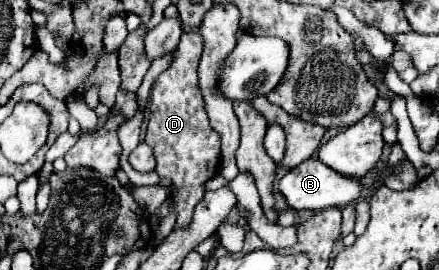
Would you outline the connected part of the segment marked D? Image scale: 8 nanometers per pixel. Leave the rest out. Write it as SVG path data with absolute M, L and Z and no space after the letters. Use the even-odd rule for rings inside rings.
M182 33L172 65L156 79L150 93L150 123L146 131L146 143L154 149L156 173L160 177L172 179L172 185L176 187L176 193L172 195L178 211L176 229L190 225L194 207L202 201L204 195L202 183L218 175L220 161L220 137L208 123L204 97L198 85L200 49L200 33Z

